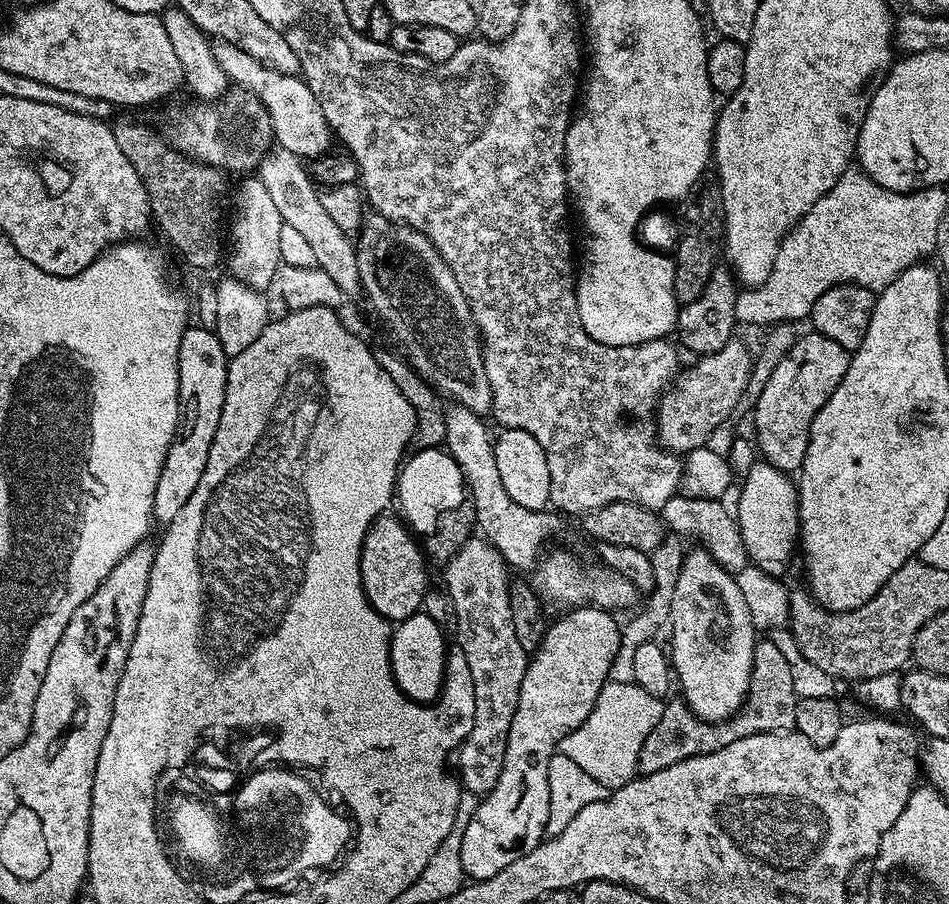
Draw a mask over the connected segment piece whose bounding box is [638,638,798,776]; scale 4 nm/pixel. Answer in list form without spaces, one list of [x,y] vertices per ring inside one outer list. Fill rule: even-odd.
[[[757,639],[752,663],[752,681],[748,687],[748,695],[739,712],[727,722],[709,724],[700,720],[684,703],[683,699],[669,699],[662,710],[662,718],[658,718],[658,726],[646,734],[646,742],[642,742],[642,750],[638,754],[638,769],[649,776],[658,770],[666,770],[666,766],[674,766],[674,762],[682,762],[691,756],[710,754],[714,750],[722,750],[722,746],[730,746],[730,742],[738,742],[738,738],[750,738],[750,734],[763,732],[790,732],[796,726],[796,680],[792,677],[792,664],[788,656],[772,640]]]

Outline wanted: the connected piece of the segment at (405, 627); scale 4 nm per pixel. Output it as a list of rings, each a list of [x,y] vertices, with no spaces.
[[[424,613],[412,614],[395,625],[389,660],[392,676],[405,697],[416,703],[433,703],[443,687],[448,642],[445,642],[437,622]]]

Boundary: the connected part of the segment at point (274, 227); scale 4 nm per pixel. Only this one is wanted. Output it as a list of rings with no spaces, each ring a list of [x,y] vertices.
[[[248,174],[234,188],[234,207],[230,212],[230,239],[226,244],[226,264],[235,279],[248,287],[267,290],[273,287],[276,272],[282,263],[282,226],[284,219],[278,214],[271,195],[262,186],[259,175]]]

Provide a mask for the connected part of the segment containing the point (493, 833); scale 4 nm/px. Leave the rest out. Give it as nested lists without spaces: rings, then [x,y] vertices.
[[[585,606],[565,611],[561,620],[553,619],[548,625],[542,642],[531,653],[528,669],[522,678],[522,690],[518,690],[518,710],[514,710],[514,722],[510,722],[510,734],[506,738],[506,758],[502,762],[502,774],[494,790],[473,807],[470,822],[466,822],[462,834],[462,870],[469,881],[494,878],[498,870],[506,870],[522,853],[534,850],[546,836],[546,822],[550,818],[550,758],[557,755],[558,745],[569,736],[594,710],[602,686],[610,679],[610,666],[620,649],[621,625],[606,608]]]

